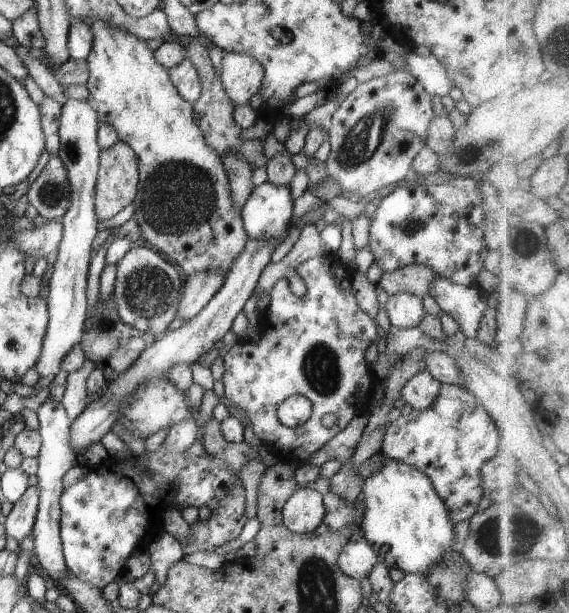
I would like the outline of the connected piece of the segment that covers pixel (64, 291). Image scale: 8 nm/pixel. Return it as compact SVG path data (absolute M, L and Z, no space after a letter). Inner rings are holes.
M68 100L61 107L59 117L59 158L67 171L70 184L70 201L66 213L62 216L63 238L53 265L54 271L48 281L47 310L49 320L44 334L39 358L34 369L40 378L35 389L41 391L48 387L61 369L61 363L66 354L83 336L87 309L87 277L89 276L89 261L93 251L92 242L98 235L98 219L95 212L95 183L99 170L99 155L101 147L97 142L99 129L98 112L86 100Z

